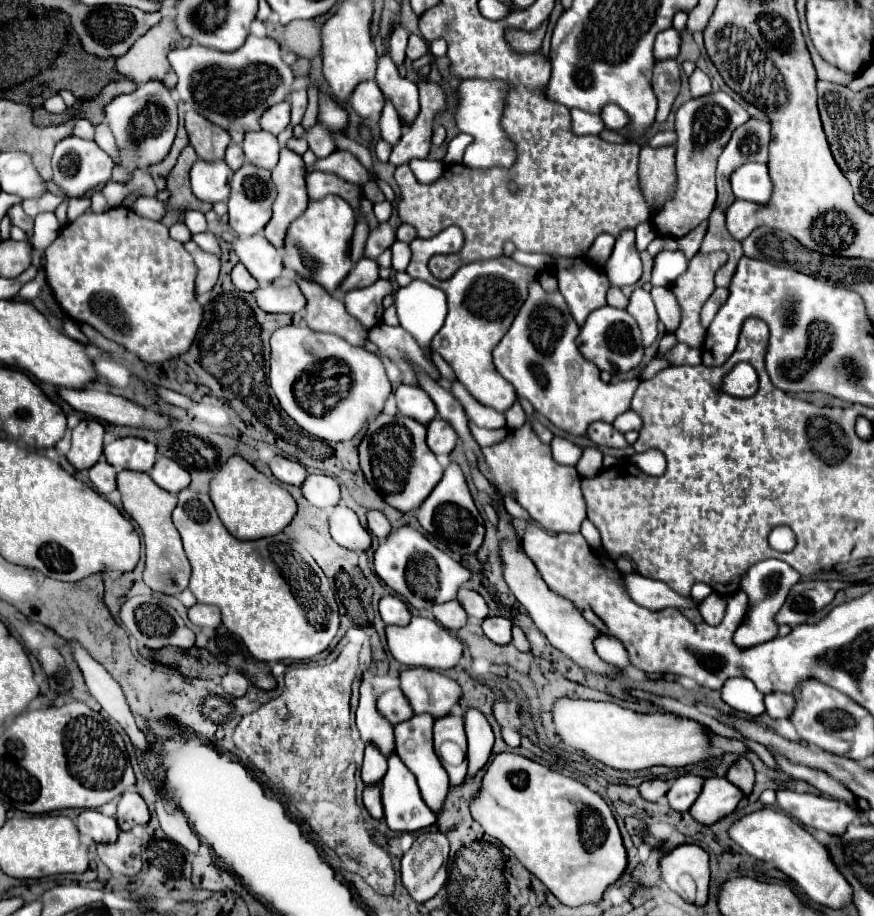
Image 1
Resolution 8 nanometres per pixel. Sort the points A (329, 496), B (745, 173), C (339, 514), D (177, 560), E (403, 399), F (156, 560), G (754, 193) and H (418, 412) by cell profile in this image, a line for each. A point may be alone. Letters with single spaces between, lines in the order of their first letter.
A
B G
C
D F
E H

